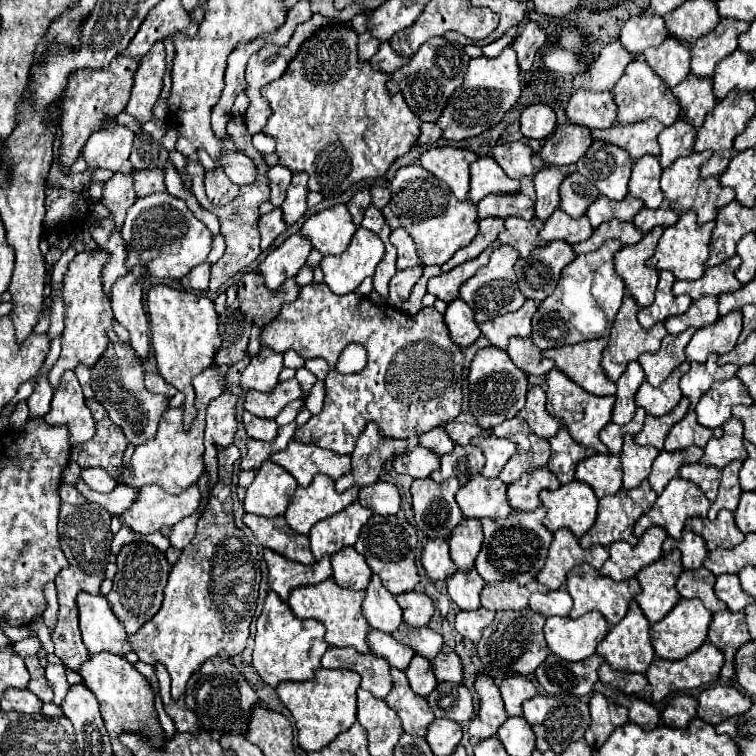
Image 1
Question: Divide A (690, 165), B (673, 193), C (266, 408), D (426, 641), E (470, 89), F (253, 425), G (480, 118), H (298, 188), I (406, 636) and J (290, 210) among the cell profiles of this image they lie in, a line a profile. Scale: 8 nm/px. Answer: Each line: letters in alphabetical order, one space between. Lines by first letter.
A B
C
D I
E G
F
H J

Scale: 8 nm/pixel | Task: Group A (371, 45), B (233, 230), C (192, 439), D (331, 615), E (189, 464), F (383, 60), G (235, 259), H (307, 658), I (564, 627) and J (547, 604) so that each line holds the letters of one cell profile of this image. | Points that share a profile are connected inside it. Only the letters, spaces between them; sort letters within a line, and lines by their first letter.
A
B G
C E
D
F
H
I
J

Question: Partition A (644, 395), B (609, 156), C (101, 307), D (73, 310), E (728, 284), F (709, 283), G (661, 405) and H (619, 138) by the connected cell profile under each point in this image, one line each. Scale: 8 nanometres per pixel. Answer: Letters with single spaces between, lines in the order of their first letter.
A G
B
C D
E F
H

